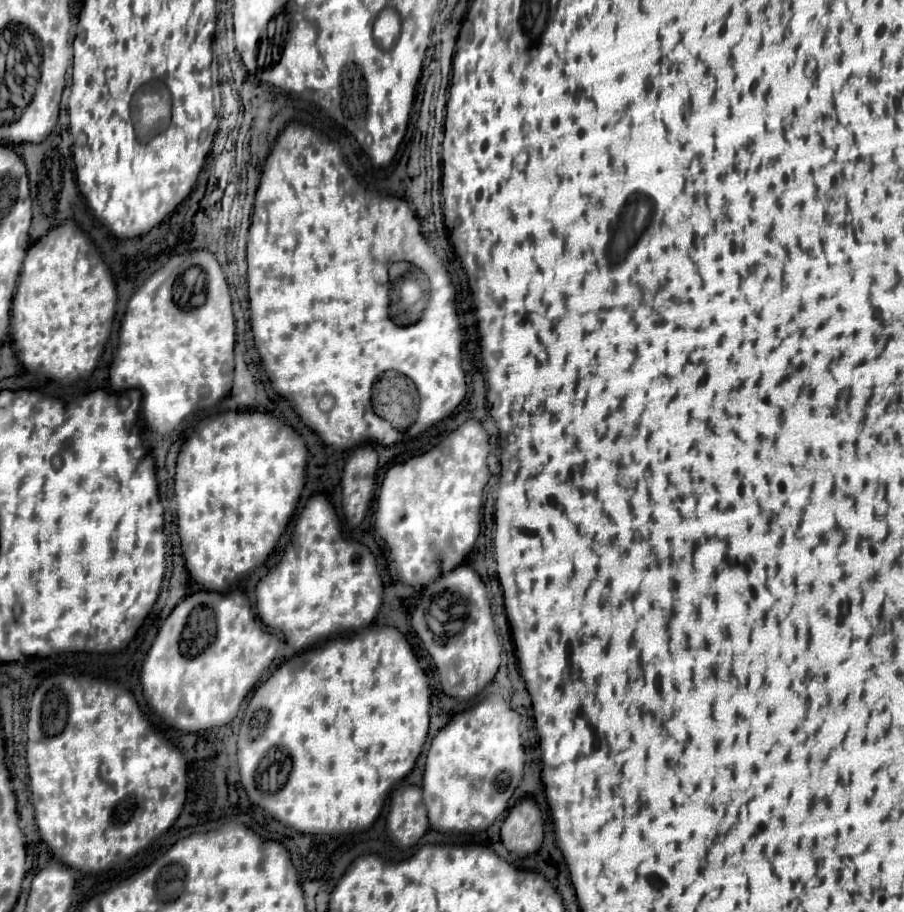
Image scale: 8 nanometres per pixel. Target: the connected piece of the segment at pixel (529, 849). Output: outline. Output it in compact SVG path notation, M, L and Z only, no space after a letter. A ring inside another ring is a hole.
M523 799L509 811L501 827L501 843L519 857L537 853L543 843L543 821L539 807L531 799Z

